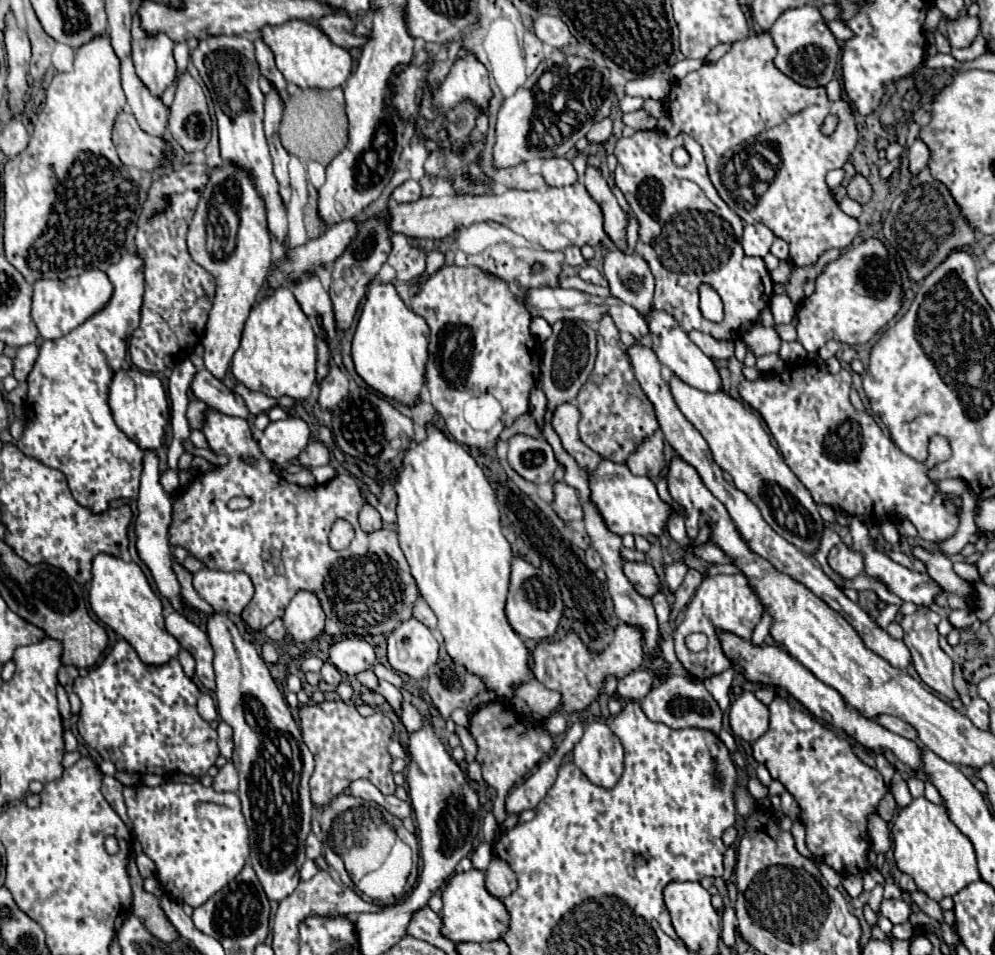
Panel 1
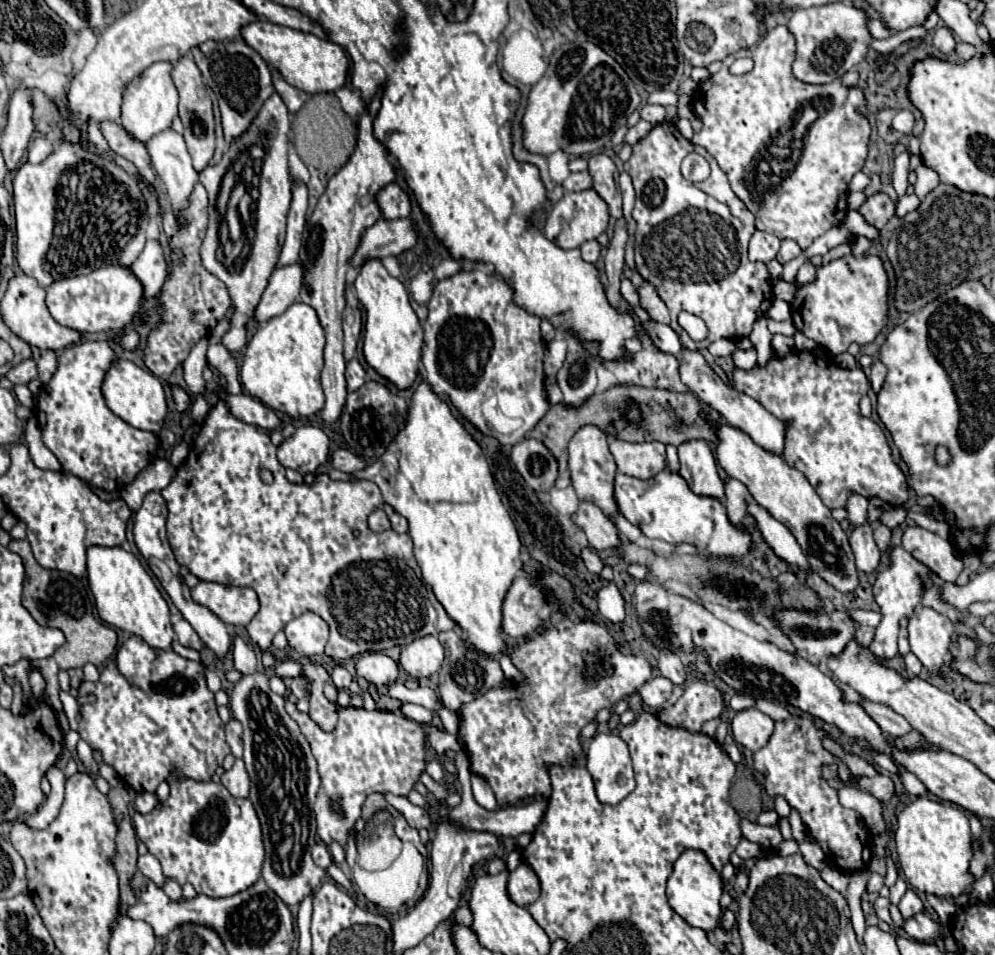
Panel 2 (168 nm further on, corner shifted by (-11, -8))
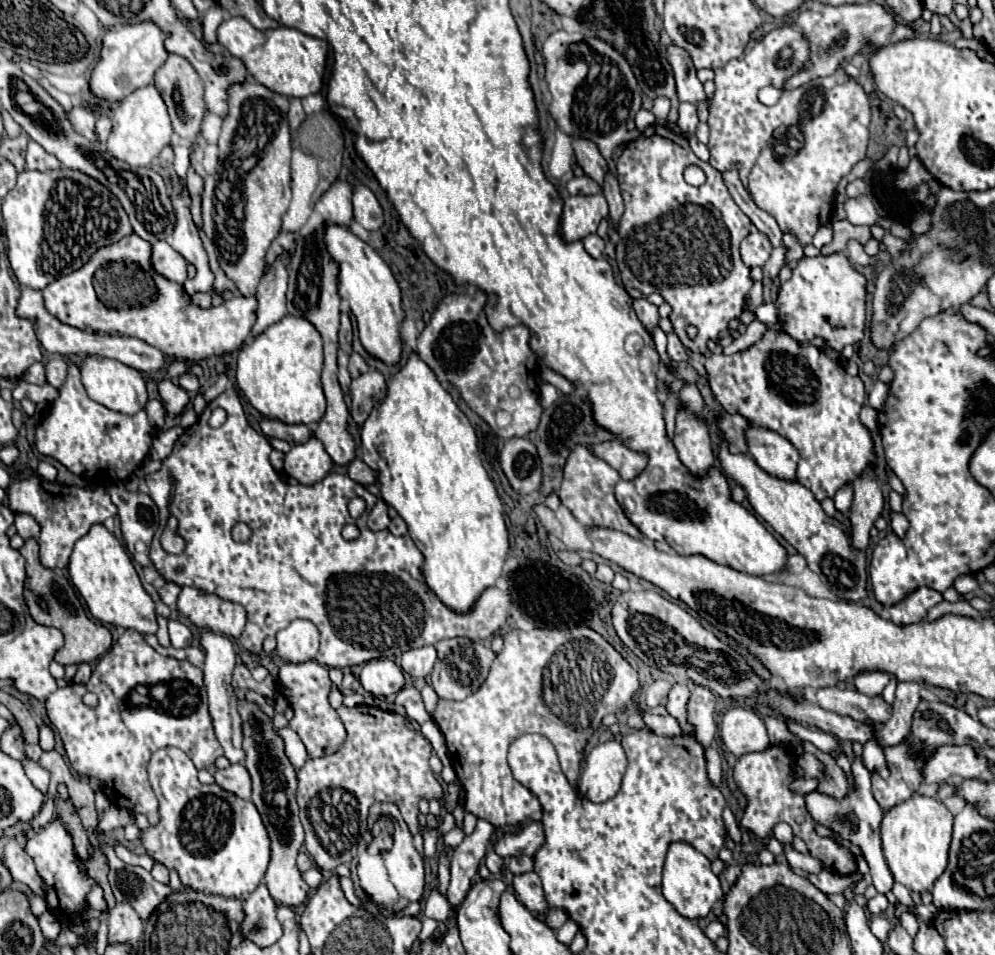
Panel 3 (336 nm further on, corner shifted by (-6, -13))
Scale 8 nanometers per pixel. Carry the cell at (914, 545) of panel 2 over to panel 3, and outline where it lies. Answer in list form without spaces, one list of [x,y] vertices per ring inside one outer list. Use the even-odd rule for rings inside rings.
[[[890,510],[890,526],[892,526],[896,536],[904,536],[904,532],[908,528],[908,520],[906,520],[906,516],[902,512],[892,512]]]

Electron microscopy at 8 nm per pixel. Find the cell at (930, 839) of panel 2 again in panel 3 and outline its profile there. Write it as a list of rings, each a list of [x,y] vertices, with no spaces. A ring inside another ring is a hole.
[[[914,794],[910,800],[892,806],[880,824],[882,850],[894,882],[904,884],[910,892],[928,892],[934,880],[946,870],[948,846],[952,836],[952,814],[936,798]]]

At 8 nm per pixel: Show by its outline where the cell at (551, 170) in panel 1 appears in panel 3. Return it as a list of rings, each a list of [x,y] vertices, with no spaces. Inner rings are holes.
[[[576,176],[566,184],[570,194],[600,194],[602,188],[590,176]]]

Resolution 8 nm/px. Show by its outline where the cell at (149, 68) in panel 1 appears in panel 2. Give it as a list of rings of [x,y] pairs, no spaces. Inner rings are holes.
[[[169,61],[153,63],[151,67],[147,67],[147,71],[143,71],[143,75],[137,75],[123,93],[123,109],[121,109],[123,127],[135,139],[139,139],[143,143],[147,143],[147,139],[151,139],[151,135],[171,127],[171,121],[177,115],[179,95],[177,95],[175,83],[171,79],[171,69],[173,69],[173,65]]]

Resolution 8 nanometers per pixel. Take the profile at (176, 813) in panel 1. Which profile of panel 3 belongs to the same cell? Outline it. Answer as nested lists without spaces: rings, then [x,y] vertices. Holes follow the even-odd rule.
[[[162,748],[154,752],[148,764],[148,778],[154,794],[160,800],[160,824],[142,832],[142,844],[148,854],[166,864],[170,870],[178,870],[182,884],[190,884],[200,892],[214,892],[222,896],[244,898],[252,894],[270,862],[270,838],[254,802],[242,800],[236,794],[220,788],[218,784],[206,786],[198,780],[196,766],[180,748]]]

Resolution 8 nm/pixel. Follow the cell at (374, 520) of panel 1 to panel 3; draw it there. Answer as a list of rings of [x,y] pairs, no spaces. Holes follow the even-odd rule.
[[[380,498],[380,500],[376,502],[376,506],[372,508],[372,512],[368,514],[368,528],[370,528],[370,530],[374,530],[374,532],[378,532],[378,530],[388,528],[388,524],[390,524],[388,504]]]

